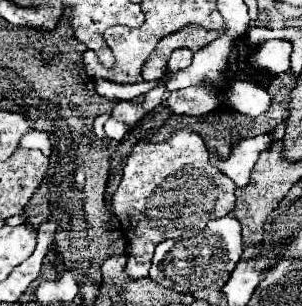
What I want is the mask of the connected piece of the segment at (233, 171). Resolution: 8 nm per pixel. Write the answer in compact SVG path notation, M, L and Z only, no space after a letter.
M258 135L258 137L246 137L238 141L226 159L220 159L216 153L210 153L210 163L218 167L226 177L230 177L236 187L244 187L250 181L250 171L260 155L268 145L272 143L270 135Z

